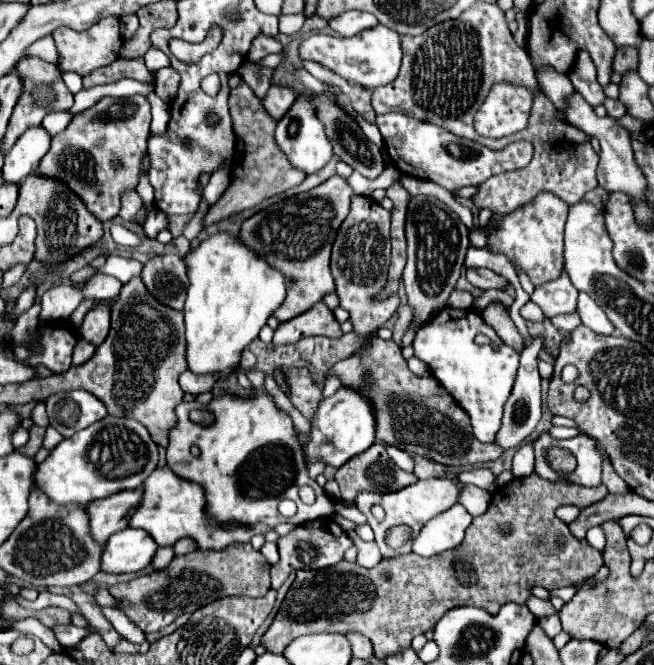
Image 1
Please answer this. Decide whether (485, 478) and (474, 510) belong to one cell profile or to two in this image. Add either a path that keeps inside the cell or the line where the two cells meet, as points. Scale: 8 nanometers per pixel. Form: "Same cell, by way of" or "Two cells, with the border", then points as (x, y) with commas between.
Two cells, with the border (461, 484), (469, 486), (473, 485), (477, 488), (485, 489), (486, 491), (492, 493)

